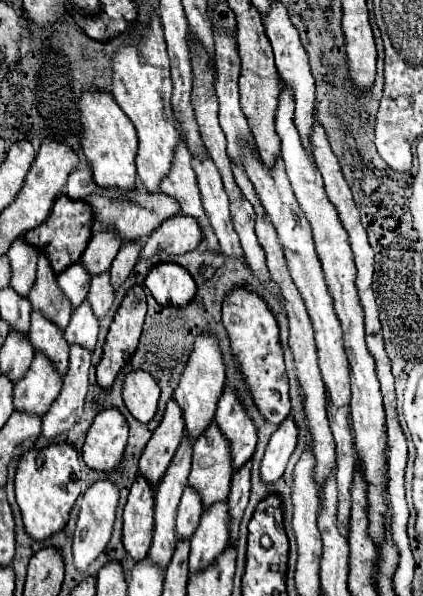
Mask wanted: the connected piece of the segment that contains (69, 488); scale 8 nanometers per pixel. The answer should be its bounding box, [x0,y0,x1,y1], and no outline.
[16,443,82,541]

